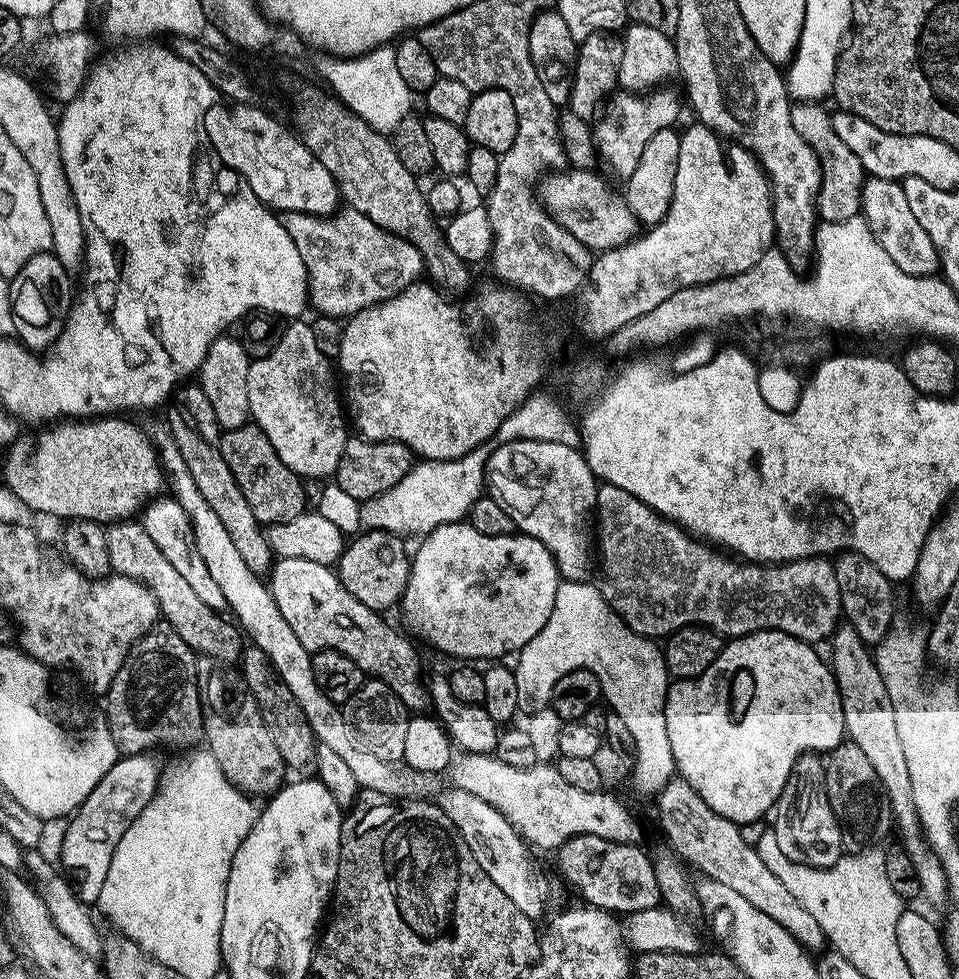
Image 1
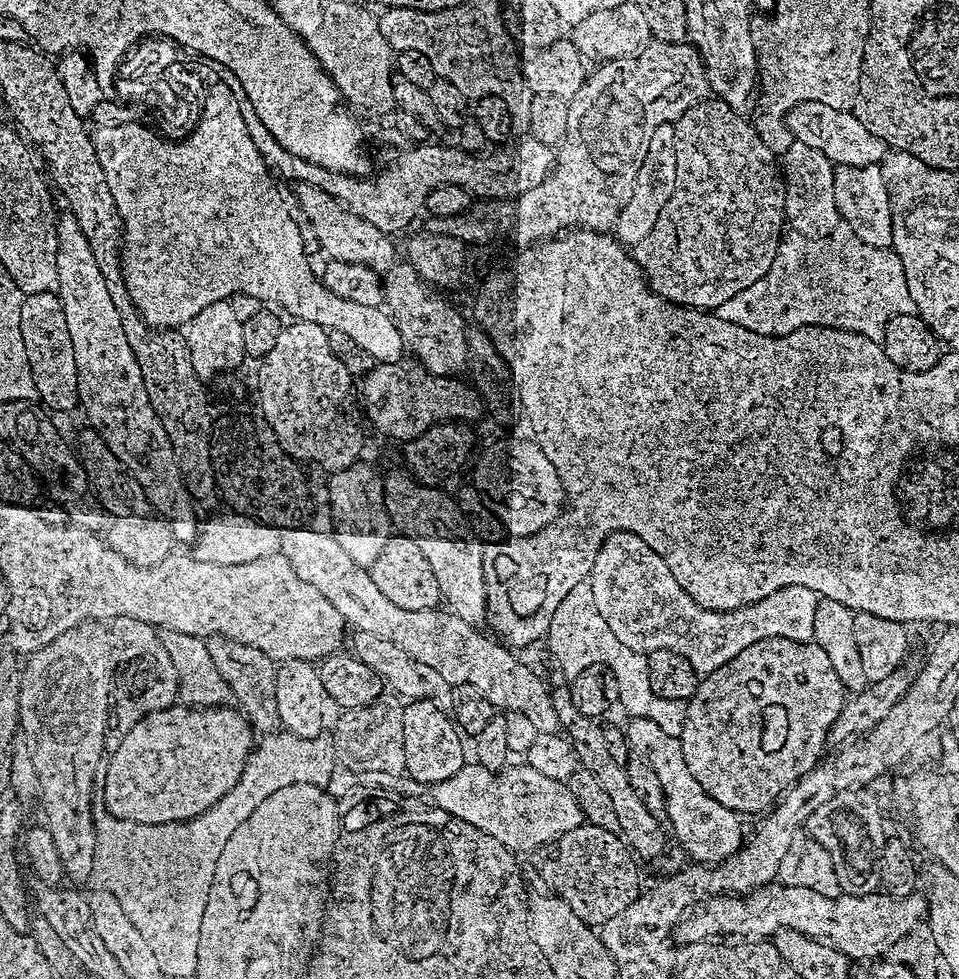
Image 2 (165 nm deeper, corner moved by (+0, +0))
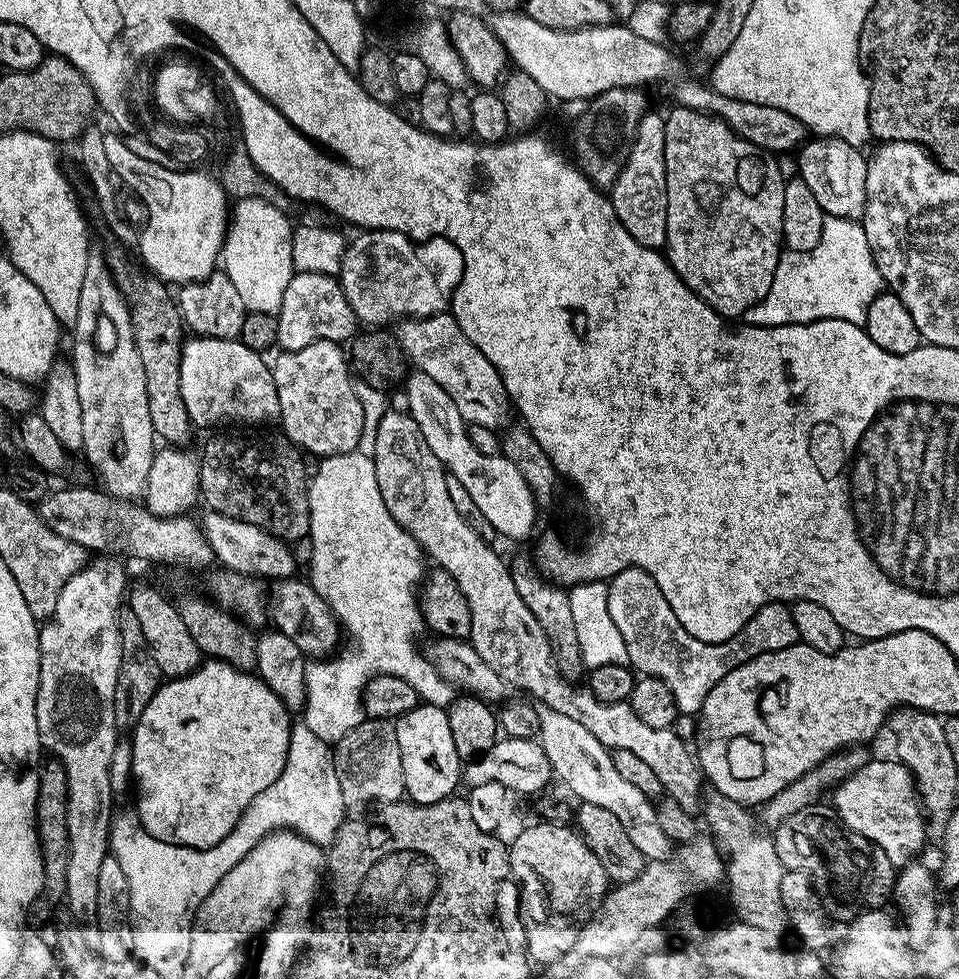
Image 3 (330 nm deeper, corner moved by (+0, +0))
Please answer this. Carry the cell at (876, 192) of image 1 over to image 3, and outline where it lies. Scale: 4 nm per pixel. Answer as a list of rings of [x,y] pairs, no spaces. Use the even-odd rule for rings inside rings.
[[[836,136],[811,137],[797,151],[797,175],[810,187],[811,194],[822,206],[825,215],[854,221],[863,219],[868,169],[868,160],[864,154],[861,149],[850,146],[844,139],[838,139]]]

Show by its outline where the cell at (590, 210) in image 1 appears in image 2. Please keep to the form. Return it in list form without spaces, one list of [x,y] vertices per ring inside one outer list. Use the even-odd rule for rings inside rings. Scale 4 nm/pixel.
[[[241,103],[240,109],[246,122],[246,130],[250,130],[250,139],[254,146],[258,146],[258,154],[262,154],[273,173],[284,172],[288,180],[315,184],[317,188],[329,192],[345,208],[358,214],[358,218],[389,234],[402,231],[415,218],[416,211],[425,207],[429,194],[442,186],[454,186],[468,193],[469,197],[483,198],[488,202],[508,202],[526,194],[526,190],[534,190],[534,186],[538,186],[538,182],[542,182],[552,172],[554,163],[553,149],[531,138],[519,139],[513,148],[500,146],[483,154],[464,152],[451,143],[425,142],[404,146],[401,152],[386,157],[384,173],[377,180],[364,180],[368,178],[357,178],[346,172],[326,172],[316,164],[297,160],[280,146],[270,130],[266,130],[262,118],[258,118],[258,113],[249,104]]]

